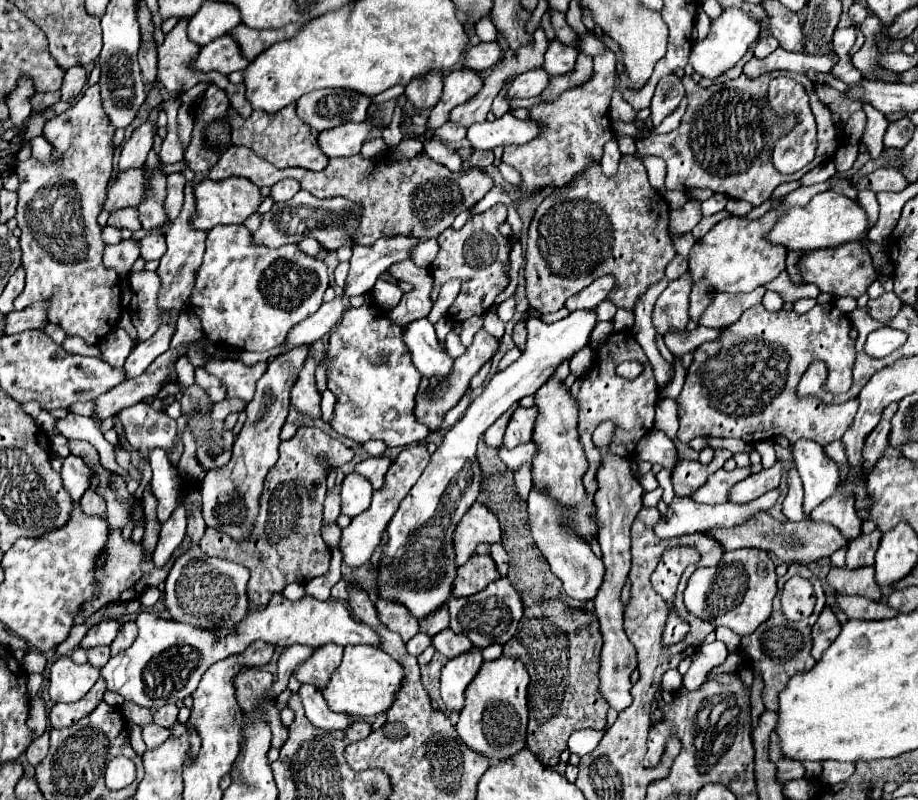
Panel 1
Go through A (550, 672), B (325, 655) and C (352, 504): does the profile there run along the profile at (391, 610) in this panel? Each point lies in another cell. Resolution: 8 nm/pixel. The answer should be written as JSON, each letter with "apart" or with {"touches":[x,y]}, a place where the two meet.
{"A":"apart","B":"apart","C":"apart"}

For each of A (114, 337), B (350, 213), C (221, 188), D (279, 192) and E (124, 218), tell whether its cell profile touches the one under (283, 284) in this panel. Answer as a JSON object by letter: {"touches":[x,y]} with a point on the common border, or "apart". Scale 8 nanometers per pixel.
{"A":"apart","B":{"touches":[269,246]},"C":{"touches":[224,224]},"D":"apart","E":"apart"}

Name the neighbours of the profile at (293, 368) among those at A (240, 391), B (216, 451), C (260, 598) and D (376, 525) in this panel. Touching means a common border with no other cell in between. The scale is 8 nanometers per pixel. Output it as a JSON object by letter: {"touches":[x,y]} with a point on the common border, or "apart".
{"A":{"touches":[256,383]},"B":{"touches":[228,461]},"C":{"touches":[258,505]},"D":"apart"}

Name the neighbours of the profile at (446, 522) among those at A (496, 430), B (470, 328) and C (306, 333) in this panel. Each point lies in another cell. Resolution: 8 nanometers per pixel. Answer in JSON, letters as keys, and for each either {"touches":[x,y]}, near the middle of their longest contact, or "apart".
{"A":{"touches":[496,420]},"B":"apart","C":"apart"}

